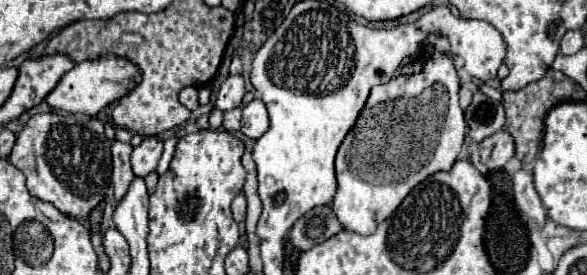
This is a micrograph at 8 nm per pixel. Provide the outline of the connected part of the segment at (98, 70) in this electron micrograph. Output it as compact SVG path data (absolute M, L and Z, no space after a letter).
M102 56L92 62L84 60L76 64L70 72L66 72L56 84L56 88L46 96L46 102L52 110L66 110L72 114L96 116L110 102L122 98L136 82L140 82L140 72L134 64L130 64L126 58Z

